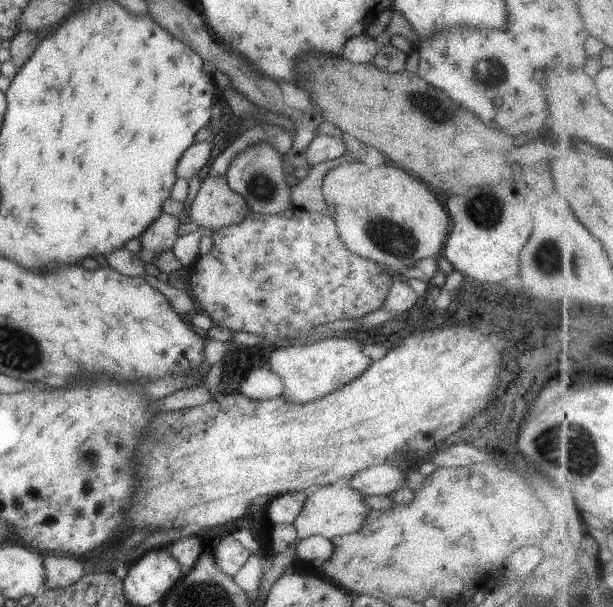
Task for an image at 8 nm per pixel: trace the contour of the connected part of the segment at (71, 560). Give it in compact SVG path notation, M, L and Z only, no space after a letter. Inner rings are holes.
M44 554L43 566L45 566L44 588L67 588L85 574L84 564L73 556Z

